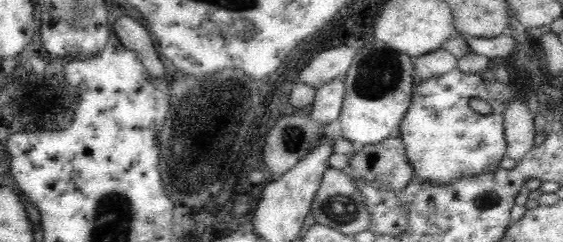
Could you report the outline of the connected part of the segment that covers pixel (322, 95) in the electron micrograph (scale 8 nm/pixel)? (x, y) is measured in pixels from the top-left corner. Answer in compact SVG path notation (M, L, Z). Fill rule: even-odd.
M335 79L316 89L315 100L310 110L310 119L324 128L339 119L344 98L345 79Z

